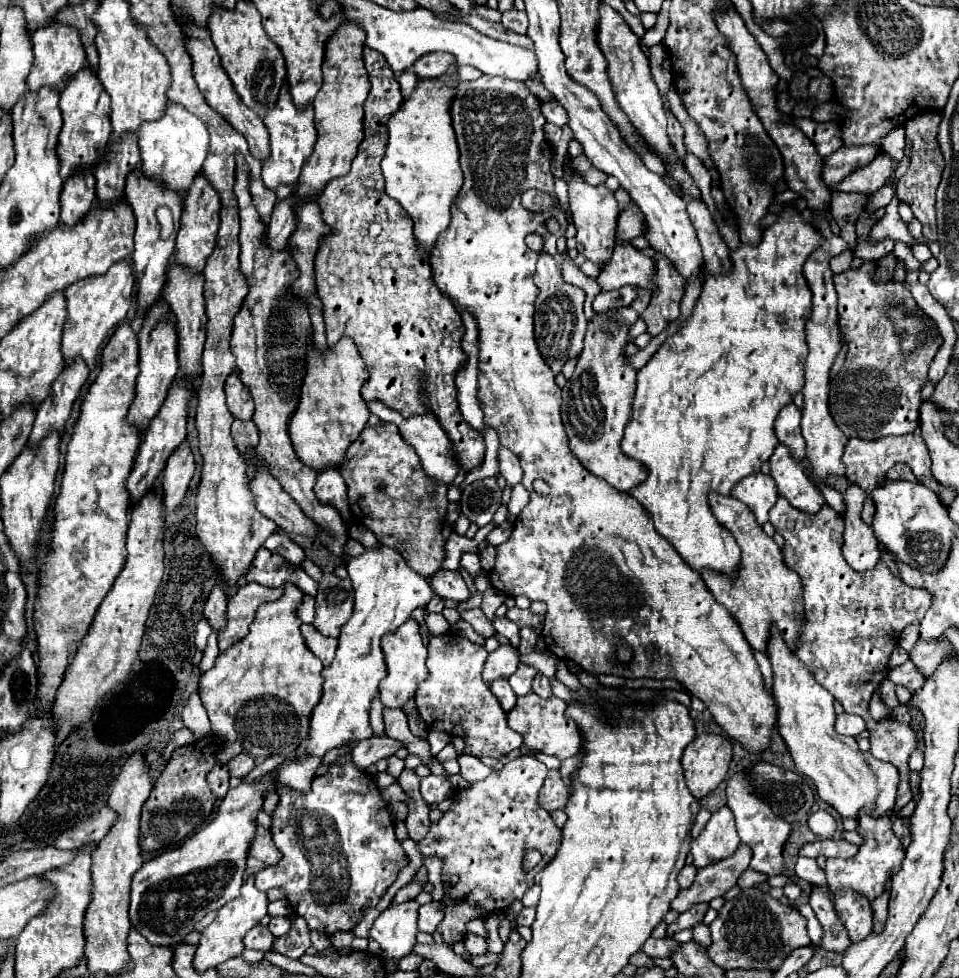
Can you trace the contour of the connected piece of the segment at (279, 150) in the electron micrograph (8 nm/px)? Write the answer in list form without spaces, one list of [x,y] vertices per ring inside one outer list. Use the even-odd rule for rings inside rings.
[[[283,84],[281,96],[277,98],[275,108],[269,110],[269,116],[265,116],[263,122],[271,134],[271,158],[263,162],[261,176],[263,176],[265,186],[275,190],[279,184],[293,184],[299,178],[305,160],[313,152],[315,140],[317,140],[317,132],[313,124],[313,104],[309,104],[305,112],[297,112],[297,106],[293,104],[293,100],[289,100],[289,88],[287,84]]]

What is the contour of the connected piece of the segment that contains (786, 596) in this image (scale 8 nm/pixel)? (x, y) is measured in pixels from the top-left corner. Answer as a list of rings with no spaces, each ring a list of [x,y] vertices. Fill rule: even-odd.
[[[717,492],[709,496],[709,504],[713,504],[713,516],[717,516],[717,520],[721,520],[721,524],[725,524],[729,532],[733,532],[733,538],[741,548],[741,568],[737,568],[737,576],[733,580],[729,580],[729,576],[717,576],[717,572],[701,572],[703,582],[713,592],[715,600],[723,604],[737,620],[753,650],[767,650],[771,624],[779,628],[789,648],[795,650],[795,642],[801,630],[801,618],[797,618],[803,590],[801,578],[785,566],[781,548],[763,532],[753,512],[749,512],[745,504],[741,504],[733,496],[717,496]]]

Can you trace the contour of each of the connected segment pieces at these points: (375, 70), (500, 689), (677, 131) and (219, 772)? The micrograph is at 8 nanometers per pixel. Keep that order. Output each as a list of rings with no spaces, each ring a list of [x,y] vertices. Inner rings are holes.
[[[371,48],[363,50],[365,68],[369,72],[371,90],[365,100],[365,138],[359,144],[359,152],[353,160],[349,174],[341,178],[333,178],[321,196],[319,208],[325,224],[331,228],[329,236],[321,238],[317,256],[315,256],[315,280],[317,280],[317,294],[323,302],[323,318],[327,326],[327,342],[333,346],[341,338],[351,338],[357,346],[359,356],[363,358],[365,366],[369,368],[369,380],[363,386],[363,398],[385,402],[389,408],[401,412],[403,416],[411,414],[433,414],[441,428],[447,432],[453,444],[453,456],[457,456],[457,464],[465,472],[479,468],[485,456],[485,442],[481,432],[471,428],[457,404],[457,388],[455,376],[459,368],[465,366],[467,354],[461,348],[461,340],[465,336],[465,326],[461,314],[455,310],[453,302],[439,292],[431,278],[431,266],[427,260],[427,252],[417,248],[417,240],[413,240],[413,220],[411,216],[385,194],[383,174],[381,174],[381,158],[387,146],[387,120],[389,116],[401,106],[403,96],[399,90],[399,82],[379,52]]]
[[[503,678],[495,680],[495,682],[491,684],[491,692],[497,696],[497,700],[499,700],[499,704],[501,704],[501,708],[503,708],[505,712],[509,712],[509,710],[515,706],[517,696],[515,696],[515,692],[511,690],[511,686],[509,686],[507,680],[503,680]]]
[[[669,114],[669,126],[667,126],[667,132],[669,132],[669,138],[673,142],[673,148],[677,152],[677,156],[683,160],[683,156],[687,154],[687,148],[683,146],[683,136],[685,136],[685,130],[679,126],[679,120]]]
[[[223,764],[223,766],[217,766],[217,768],[213,768],[213,770],[209,772],[207,784],[209,784],[211,792],[213,792],[219,800],[227,794],[227,790],[229,790],[229,772],[227,772],[225,764]]]

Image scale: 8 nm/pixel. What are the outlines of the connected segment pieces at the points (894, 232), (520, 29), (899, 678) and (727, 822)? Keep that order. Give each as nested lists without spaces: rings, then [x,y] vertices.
[[[893,198],[893,202],[885,208],[887,212],[885,212],[885,216],[875,224],[875,228],[871,230],[871,234],[869,234],[869,238],[867,238],[869,242],[881,242],[881,240],[885,240],[887,236],[891,236],[893,240],[899,240],[899,242],[911,246],[913,236],[909,234],[905,222],[901,220],[901,216],[899,216],[899,212],[897,212],[898,202],[898,198]]]
[[[515,8],[503,12],[501,24],[515,34],[527,34],[529,26],[526,12],[517,11]]]
[[[907,660],[905,664],[901,666],[895,666],[889,670],[889,676],[887,676],[891,682],[897,682],[897,684],[903,684],[907,686],[911,692],[915,692],[917,688],[923,686],[923,676],[919,674],[919,670],[915,668],[915,664],[911,660]]]
[[[723,806],[711,816],[703,832],[691,842],[690,852],[693,855],[693,865],[701,869],[715,864],[731,856],[737,850],[739,842],[741,840],[735,830],[733,812],[727,806]]]

